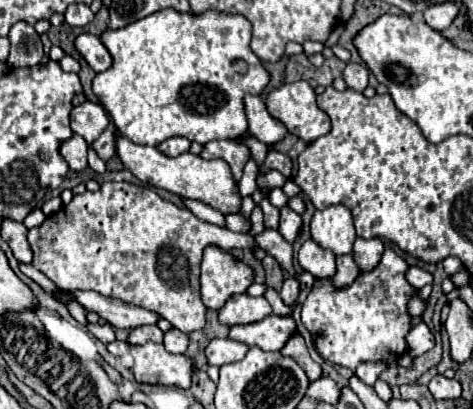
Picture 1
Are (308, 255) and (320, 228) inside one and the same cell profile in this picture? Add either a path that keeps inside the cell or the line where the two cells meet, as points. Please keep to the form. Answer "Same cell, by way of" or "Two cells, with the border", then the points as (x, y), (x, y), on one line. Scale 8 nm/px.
Two cells, with the border (312, 239), (315, 242), (317, 242), (317, 244), (319, 244), (321, 248), (331, 250), (331, 252), (333, 252), (333, 254), (335, 254), (336, 257)

